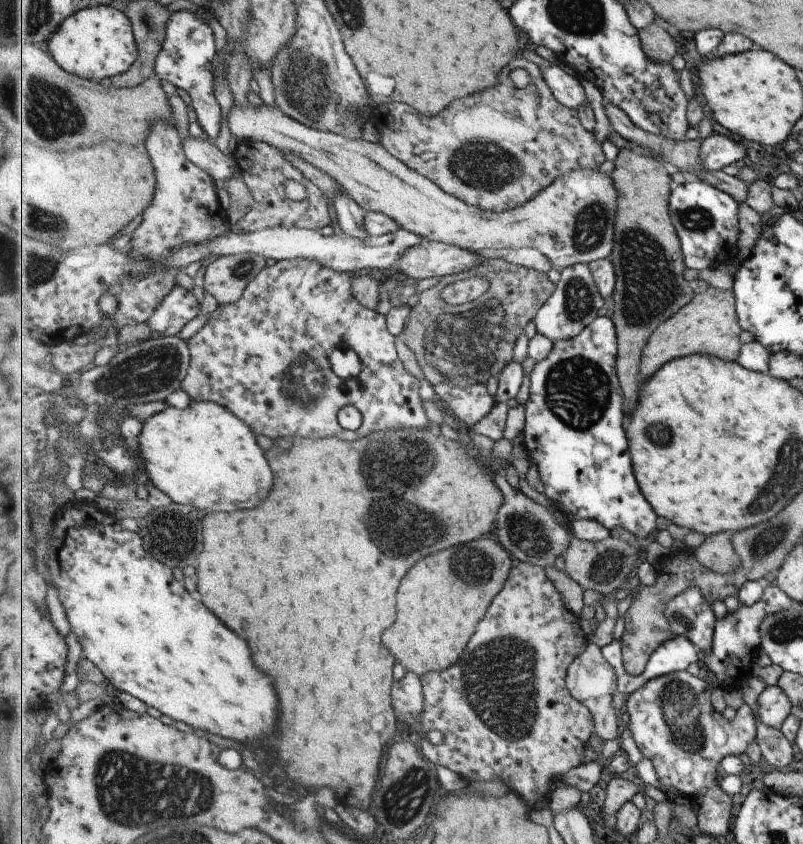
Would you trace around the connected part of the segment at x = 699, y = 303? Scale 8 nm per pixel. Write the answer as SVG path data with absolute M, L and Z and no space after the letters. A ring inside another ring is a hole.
M709 286L694 295L693 302L666 320L651 335L642 354L643 382L655 376L668 362L694 354L710 354L726 361L737 361L742 351L742 326L739 324L738 302L734 289L724 290Z

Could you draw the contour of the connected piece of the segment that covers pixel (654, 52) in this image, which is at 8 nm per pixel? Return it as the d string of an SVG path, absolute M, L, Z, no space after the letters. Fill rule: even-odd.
M651 23L642 28L639 31L639 36L646 55L654 63L670 63L679 52L673 36L657 24Z

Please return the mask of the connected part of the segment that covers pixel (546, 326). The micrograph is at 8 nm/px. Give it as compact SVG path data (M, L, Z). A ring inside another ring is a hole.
M579 263L561 270L555 292L537 313L534 320L535 326L538 331L555 342L575 338L598 317L597 310L601 310L603 306L606 306L604 296L595 282L591 267L588 264Z

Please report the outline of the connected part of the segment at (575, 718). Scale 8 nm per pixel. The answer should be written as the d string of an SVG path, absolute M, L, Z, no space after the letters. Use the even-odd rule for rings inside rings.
M533 563L515 564L511 571L511 578L507 579L506 585L501 593L494 598L490 604L490 608L486 612L486 616L478 624L473 637L467 648L463 651L462 657L449 669L442 671L433 671L422 676L422 685L424 690L424 713L422 714L421 725L418 728L415 739L421 739L417 743L421 747L424 755L435 765L445 766L445 768L454 771L459 776L467 778L468 782L479 782L479 780L500 779L509 788L521 795L529 802L533 810L538 810L547 807L553 786L562 780L564 774L567 774L572 768L578 767L584 762L586 747L590 743L593 735L593 730L596 730L596 724L593 722L593 713L571 694L567 684L567 675L570 669L570 664L587 650L589 638L582 633L579 627L579 617L576 616L563 602L559 590L555 588L555 584L547 578L545 570L542 566ZM431 730L439 730L444 739L433 744L427 734Z

